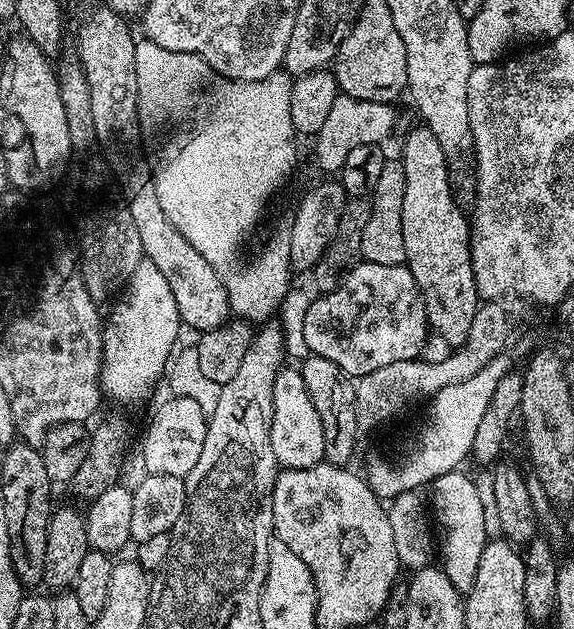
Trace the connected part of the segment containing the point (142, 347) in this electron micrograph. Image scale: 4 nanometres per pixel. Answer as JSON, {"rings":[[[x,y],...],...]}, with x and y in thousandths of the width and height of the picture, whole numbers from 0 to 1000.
{"rings":[[[251,410],[235,423],[235,436],[228,436],[197,486],[197,498],[192,502],[188,498],[176,529],[176,622],[188,634],[192,630],[211,642],[239,642],[272,614],[274,603],[289,596],[291,580],[310,552],[308,533],[319,528],[312,486],[305,486],[298,453],[284,442],[284,429]]]}

